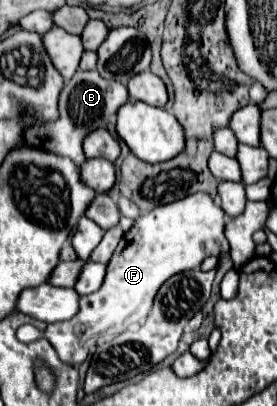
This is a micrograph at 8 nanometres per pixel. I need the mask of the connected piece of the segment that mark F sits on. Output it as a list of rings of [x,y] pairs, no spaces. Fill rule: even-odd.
[[[197,192],[195,196],[187,196],[175,204],[155,208],[153,212],[139,216],[133,228],[123,236],[113,258],[109,260],[103,288],[91,296],[81,298],[77,316],[67,322],[49,324],[44,332],[31,324],[22,325],[17,329],[16,337],[20,342],[28,344],[45,336],[65,364],[79,366],[87,358],[89,348],[95,344],[101,332],[117,324],[121,324],[123,332],[129,324],[147,318],[155,292],[169,276],[175,272],[199,268],[207,256],[221,258],[227,252],[229,242],[225,238],[225,212],[211,196]]]

